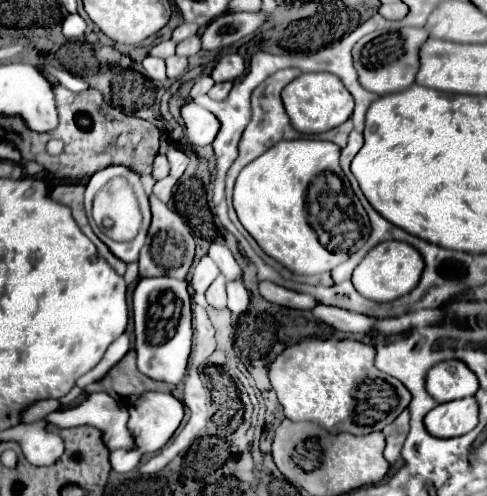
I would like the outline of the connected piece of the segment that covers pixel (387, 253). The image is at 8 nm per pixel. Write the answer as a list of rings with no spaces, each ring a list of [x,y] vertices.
[[[388,240],[388,242],[380,242],[378,246],[374,246],[364,256],[364,260],[354,268],[352,284],[364,298],[370,298],[374,302],[390,302],[390,300],[404,296],[412,288],[416,288],[422,268],[424,268],[424,260],[420,252],[416,252],[416,248],[412,248],[406,242]]]

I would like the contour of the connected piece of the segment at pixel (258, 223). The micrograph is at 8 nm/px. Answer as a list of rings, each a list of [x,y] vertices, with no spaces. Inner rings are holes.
[[[284,140],[280,144],[274,144],[268,152],[258,156],[252,164],[244,166],[240,176],[236,178],[234,186],[234,210],[242,222],[242,226],[254,236],[254,240],[264,248],[268,256],[278,260],[282,266],[286,266],[294,274],[322,274],[330,272],[334,266],[348,260],[346,252],[328,252],[320,242],[316,232],[308,224],[308,210],[306,210],[306,190],[312,178],[316,178],[322,172],[342,172],[340,164],[340,146],[334,142],[322,142],[322,140]]]

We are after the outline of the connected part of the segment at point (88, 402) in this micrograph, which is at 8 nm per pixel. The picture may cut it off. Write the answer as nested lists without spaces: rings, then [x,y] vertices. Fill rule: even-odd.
[[[94,392],[80,406],[56,410],[48,414],[46,420],[52,420],[52,424],[60,424],[60,428],[72,428],[84,424],[94,426],[102,432],[104,444],[110,450],[134,446],[134,440],[126,428],[128,410],[120,406],[106,392]]]

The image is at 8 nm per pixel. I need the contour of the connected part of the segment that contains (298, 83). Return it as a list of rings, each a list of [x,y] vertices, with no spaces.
[[[328,72],[300,74],[282,90],[282,104],[292,126],[302,134],[320,134],[332,130],[352,116],[354,100],[338,76]]]

